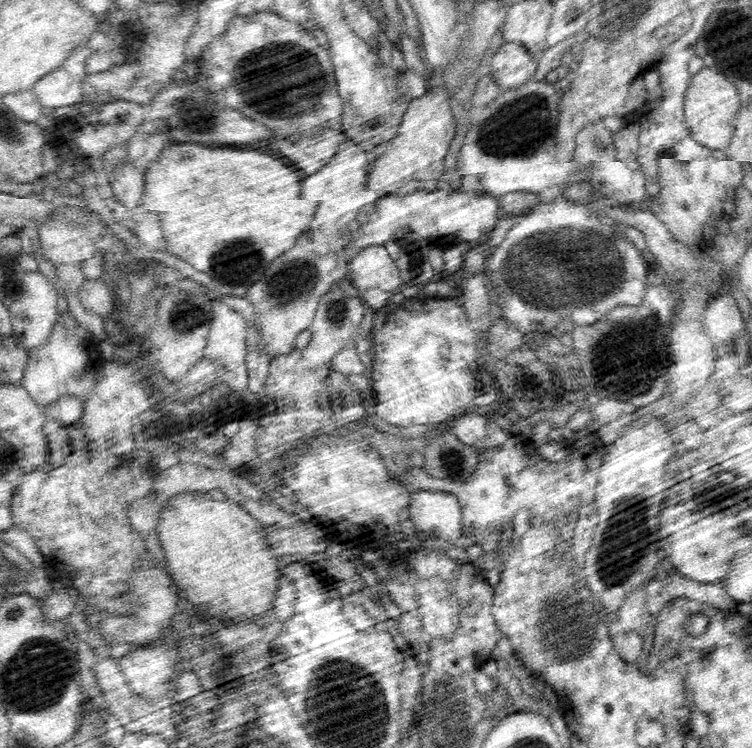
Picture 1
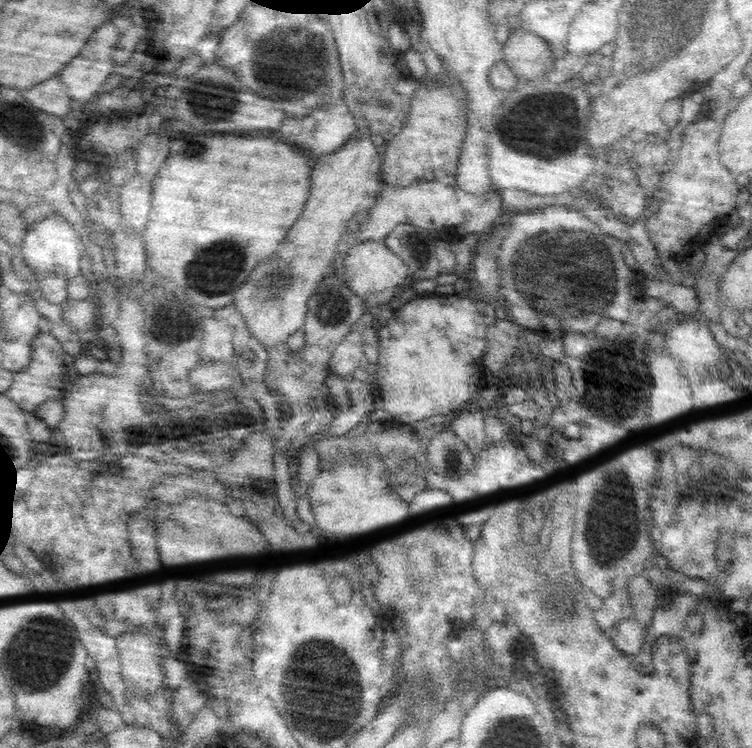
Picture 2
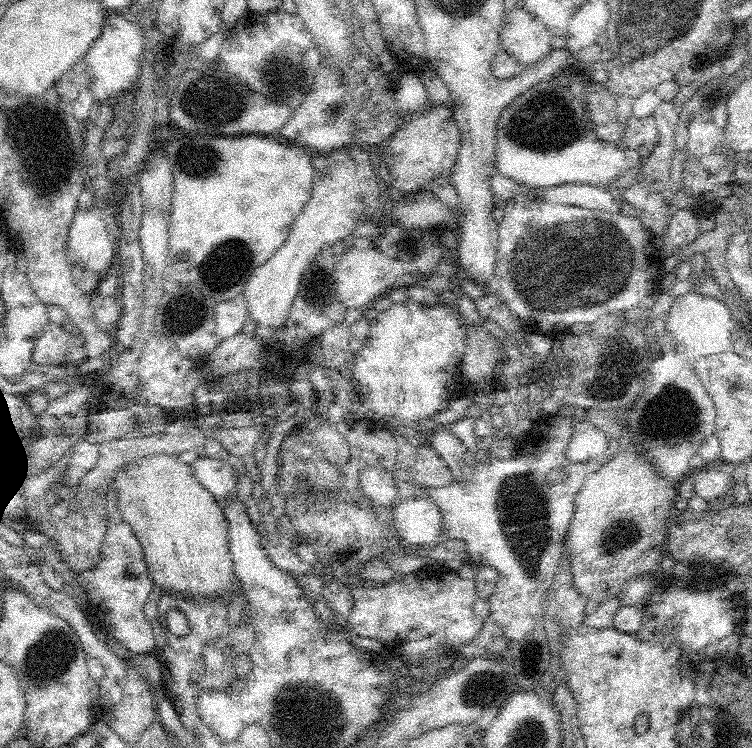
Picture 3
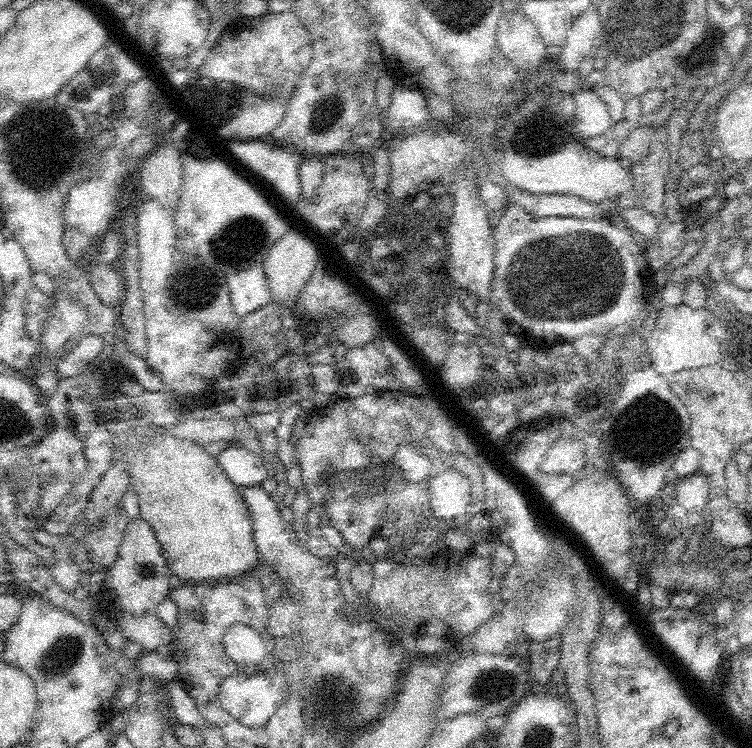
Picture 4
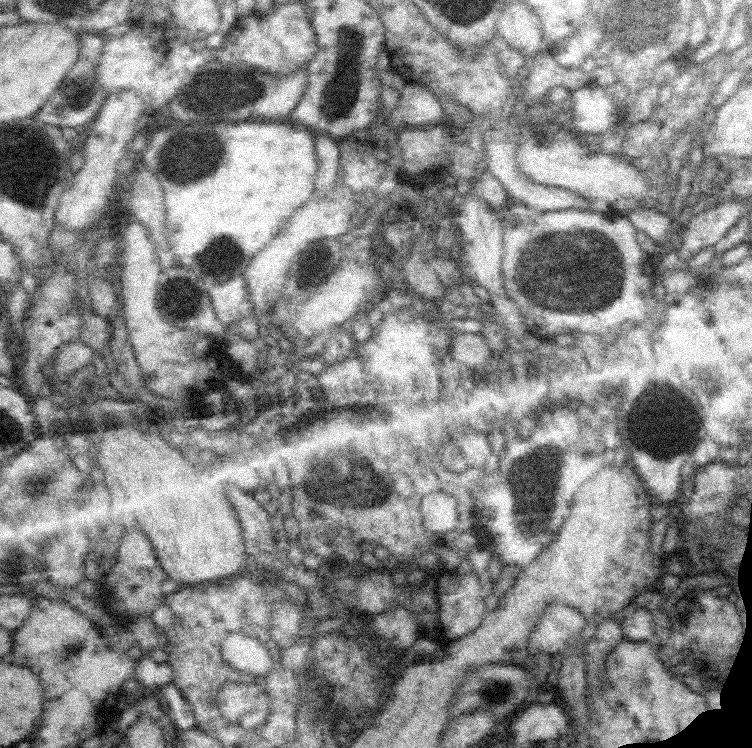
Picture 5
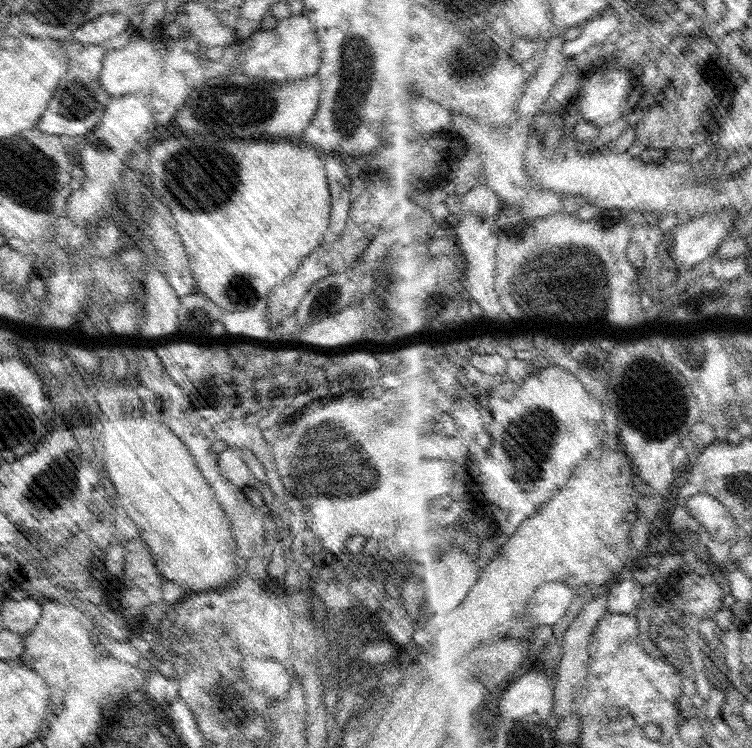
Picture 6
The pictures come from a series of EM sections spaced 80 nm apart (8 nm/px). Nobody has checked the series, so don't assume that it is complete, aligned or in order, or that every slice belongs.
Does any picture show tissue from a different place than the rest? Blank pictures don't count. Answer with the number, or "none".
none

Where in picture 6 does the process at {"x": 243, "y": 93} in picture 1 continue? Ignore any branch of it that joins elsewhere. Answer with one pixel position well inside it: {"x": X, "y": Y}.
{"x": 294, "y": 50}

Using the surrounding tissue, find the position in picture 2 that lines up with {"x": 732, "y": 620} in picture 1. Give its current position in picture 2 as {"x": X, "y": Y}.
{"x": 729, "y": 620}

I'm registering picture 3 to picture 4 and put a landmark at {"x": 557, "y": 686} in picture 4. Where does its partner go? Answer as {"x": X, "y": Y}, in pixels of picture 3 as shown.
{"x": 544, "y": 685}

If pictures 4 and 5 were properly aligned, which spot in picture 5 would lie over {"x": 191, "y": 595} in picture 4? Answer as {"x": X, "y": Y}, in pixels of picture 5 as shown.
{"x": 188, "y": 601}

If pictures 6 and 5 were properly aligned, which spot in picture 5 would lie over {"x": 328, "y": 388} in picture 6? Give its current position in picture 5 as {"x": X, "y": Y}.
{"x": 326, "y": 399}

